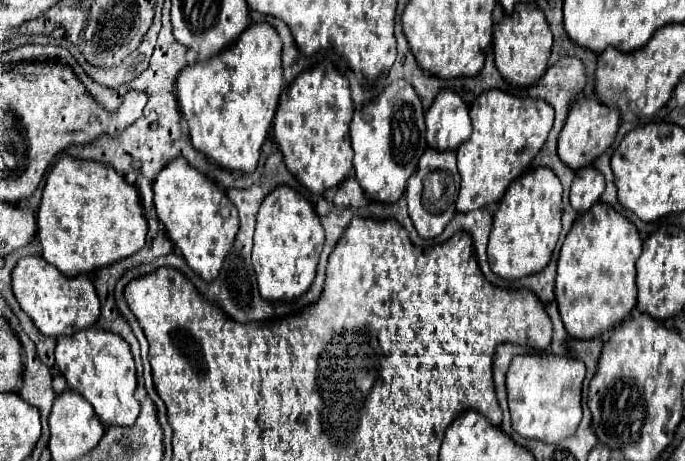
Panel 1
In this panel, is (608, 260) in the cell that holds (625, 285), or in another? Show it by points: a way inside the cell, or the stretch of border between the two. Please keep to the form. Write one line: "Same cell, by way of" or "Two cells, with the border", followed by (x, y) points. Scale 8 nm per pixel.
Same cell, by way of (617, 277)

